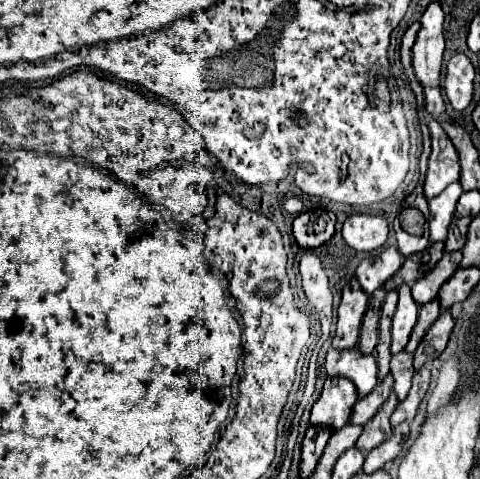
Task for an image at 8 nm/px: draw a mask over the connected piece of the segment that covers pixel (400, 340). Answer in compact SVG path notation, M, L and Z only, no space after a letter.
M401 285L399 287L399 303L397 303L397 311L393 315L393 327L391 327L391 337L393 337L391 353L399 353L407 345L409 335L417 321L417 313L419 313L419 307L415 305L415 301L411 297L409 285Z

